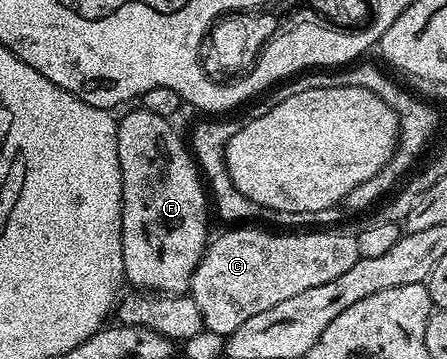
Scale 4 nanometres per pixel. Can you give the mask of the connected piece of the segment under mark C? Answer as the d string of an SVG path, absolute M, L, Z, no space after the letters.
M233 226L225 232L221 237L214 239L212 243L206 247L204 254L201 256L196 270L193 271L193 283L191 285L191 295L195 306L199 310L199 314L203 318L205 328L210 332L219 334L220 336L230 336L235 330L239 330L242 322L247 322L247 318L267 310L271 306L275 306L279 302L291 298L295 294L300 294L303 290L311 290L311 286L323 286L323 282L331 282L331 278L339 278L339 274L343 274L346 270L351 270L351 266L355 266L355 262L361 259L359 250L357 249L357 237L345 232L293 232L290 236L272 236L269 232L264 232L261 228L249 228L250 226Z

